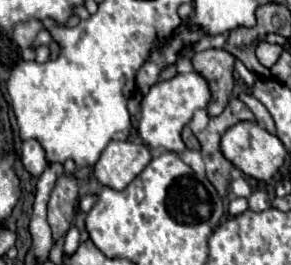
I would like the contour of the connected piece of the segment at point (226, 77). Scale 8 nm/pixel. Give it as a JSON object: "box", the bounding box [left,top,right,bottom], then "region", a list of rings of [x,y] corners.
{"box":[192,49,236,117],"region":[[[206,49],[192,55],[194,69],[208,81],[212,91],[212,101],[208,105],[208,115],[216,117],[224,111],[232,89],[234,89],[234,63],[236,57],[224,49]]]}

